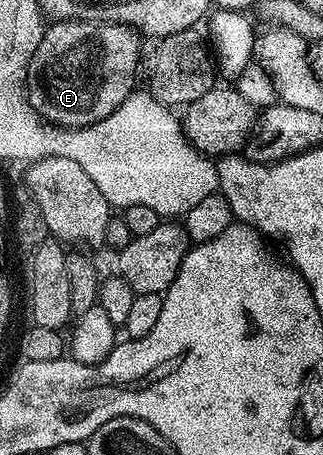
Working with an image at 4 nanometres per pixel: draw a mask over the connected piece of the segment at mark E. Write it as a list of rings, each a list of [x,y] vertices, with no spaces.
[[[61,20],[44,27],[37,50],[27,61],[27,101],[48,125],[64,130],[84,128],[101,122],[125,98],[136,91],[135,71],[139,68],[139,40],[134,28],[125,24],[105,24],[93,20]]]

